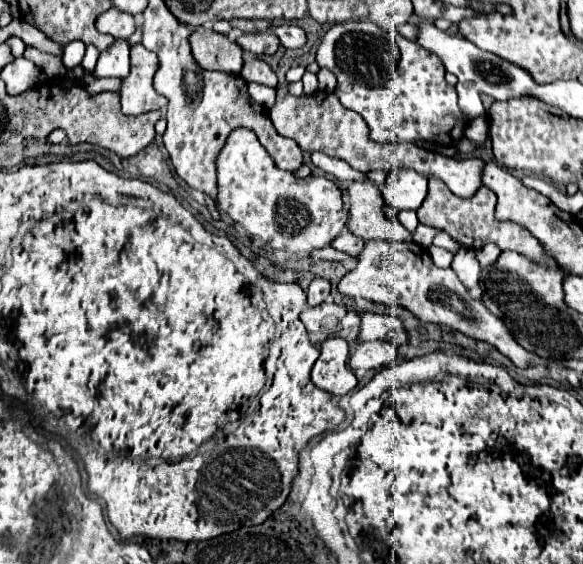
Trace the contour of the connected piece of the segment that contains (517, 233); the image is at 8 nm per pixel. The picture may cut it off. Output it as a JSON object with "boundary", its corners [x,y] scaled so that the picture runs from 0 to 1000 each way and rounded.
{"boundary":[[[734,312],[734,348],[731,348],[731,358],[724,362],[724,372],[717,372],[717,390],[731,401],[762,408],[782,429],[789,429],[792,436],[810,440],[810,443],[823,443],[830,433],[847,429],[861,443],[882,443],[916,465],[933,465],[933,468],[947,465],[943,457],[937,457],[930,433],[923,433],[919,422],[899,401],[889,401],[885,394],[871,394],[871,390],[868,394],[851,390],[847,369],[851,369],[847,340],[830,328],[810,351],[786,351],[768,337],[768,330],[758,319]]]}

